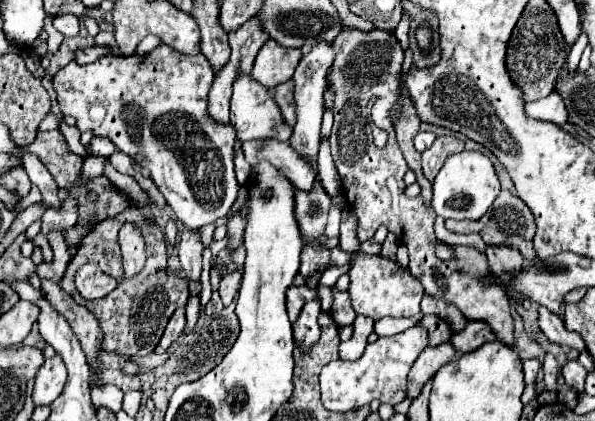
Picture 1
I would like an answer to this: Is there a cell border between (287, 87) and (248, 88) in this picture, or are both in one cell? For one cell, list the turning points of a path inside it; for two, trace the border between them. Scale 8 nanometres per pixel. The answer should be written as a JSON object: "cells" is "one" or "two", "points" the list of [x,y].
{"cells":"two","points":[[270,89],[270,93],[277,101],[287,124],[293,127]]}

